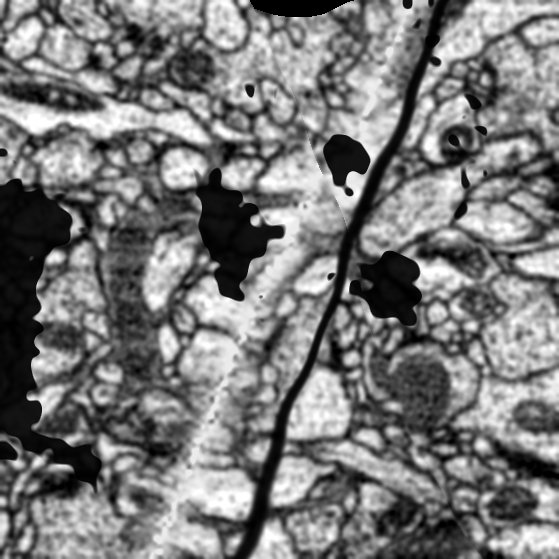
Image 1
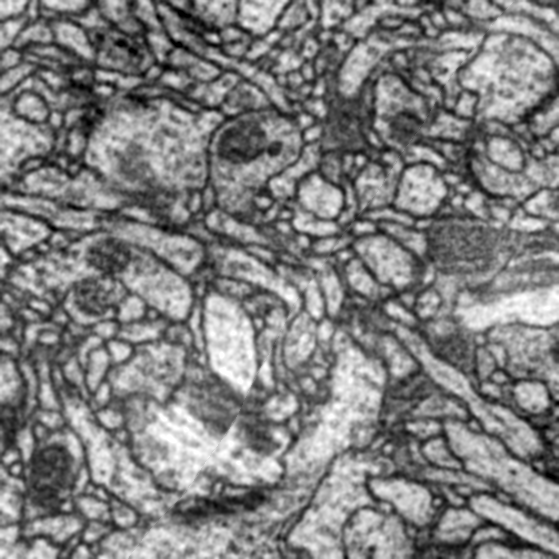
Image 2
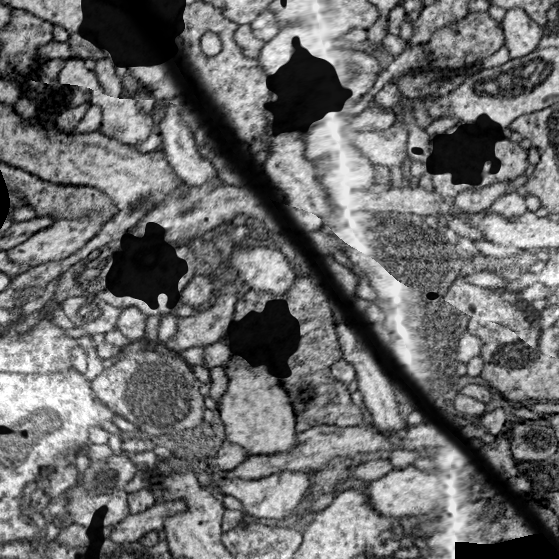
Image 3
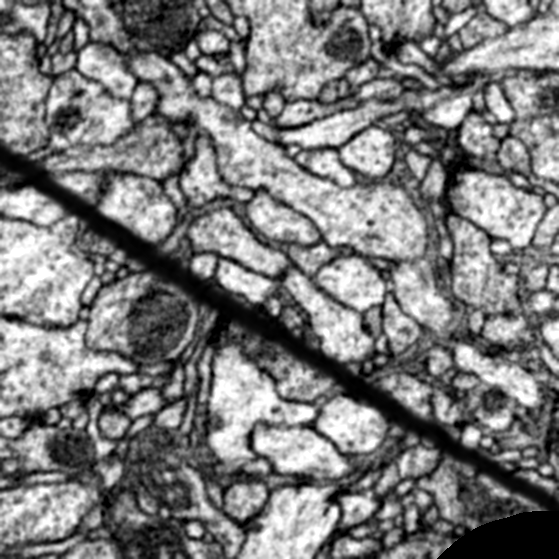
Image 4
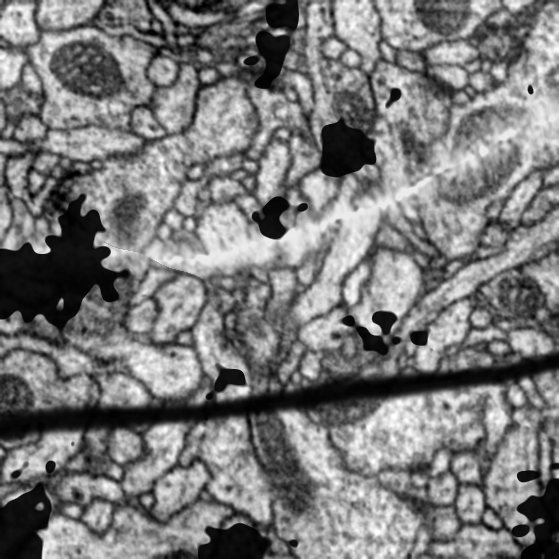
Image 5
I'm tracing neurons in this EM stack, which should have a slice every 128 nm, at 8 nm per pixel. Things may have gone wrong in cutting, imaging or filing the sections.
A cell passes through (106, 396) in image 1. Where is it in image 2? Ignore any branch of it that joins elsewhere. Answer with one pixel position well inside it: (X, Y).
(488, 388)

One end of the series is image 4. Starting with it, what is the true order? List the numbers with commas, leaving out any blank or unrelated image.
4, 1, 3, 2, 5

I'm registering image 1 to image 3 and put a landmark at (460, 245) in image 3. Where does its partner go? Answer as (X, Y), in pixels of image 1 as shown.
(76, 242)

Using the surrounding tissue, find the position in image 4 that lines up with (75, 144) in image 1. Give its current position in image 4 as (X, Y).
(470, 125)

